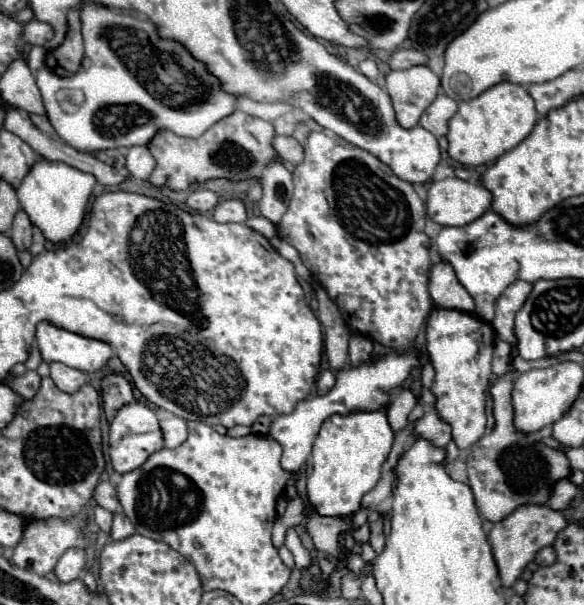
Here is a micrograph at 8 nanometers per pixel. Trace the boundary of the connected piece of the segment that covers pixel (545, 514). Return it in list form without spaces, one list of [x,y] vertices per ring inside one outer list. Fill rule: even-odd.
[[[521,505],[505,519],[497,521],[489,533],[489,543],[493,547],[493,557],[499,567],[499,577],[505,587],[511,587],[523,573],[525,565],[533,561],[535,553],[547,545],[553,545],[557,533],[567,525],[563,511],[551,509],[547,505]]]

